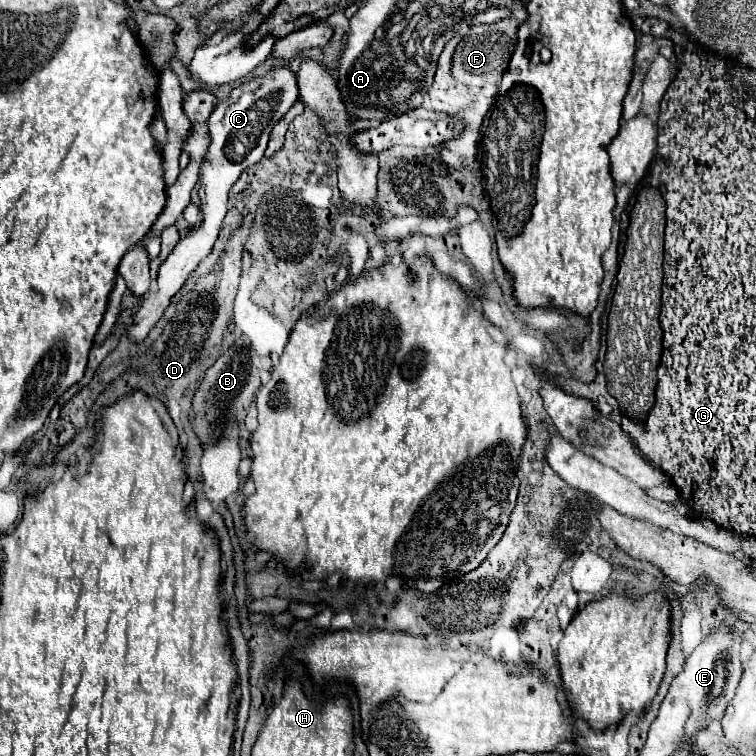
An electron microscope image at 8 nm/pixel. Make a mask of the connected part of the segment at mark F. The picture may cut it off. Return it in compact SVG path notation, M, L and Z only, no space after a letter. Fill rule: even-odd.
M506 17L506 19L500 19L496 23L490 23L490 25L474 25L470 27L468 35L462 37L462 41L458 43L454 55L452 55L452 77L454 81L462 83L462 85L486 85L486 83L492 83L492 85L498 85L508 63L510 63L510 57L514 53L514 47L516 47L516 31L518 31L518 21L514 17Z

